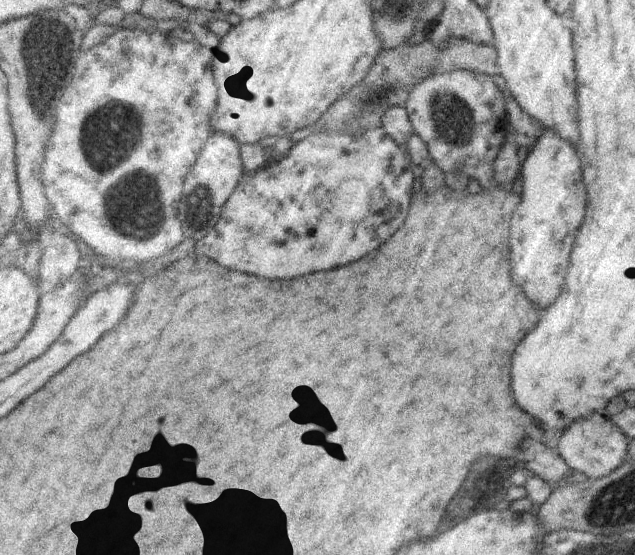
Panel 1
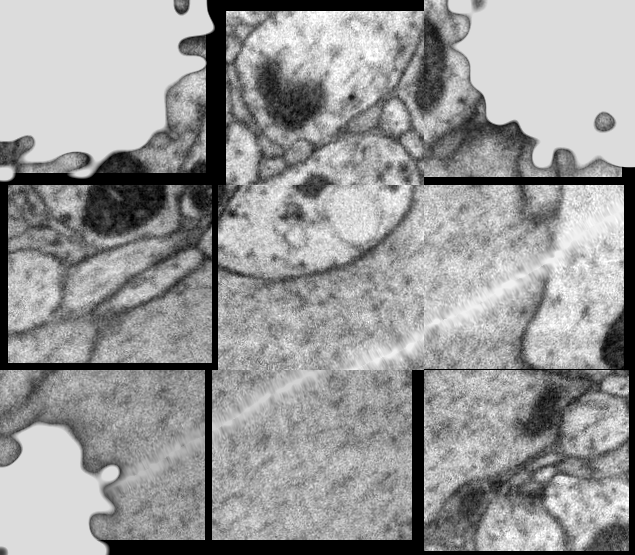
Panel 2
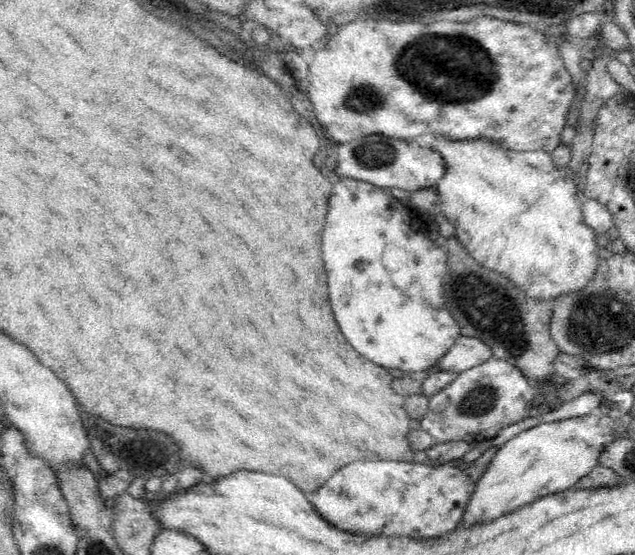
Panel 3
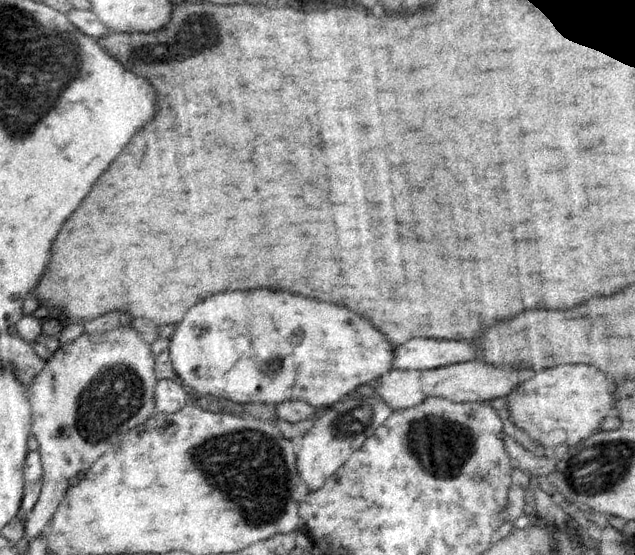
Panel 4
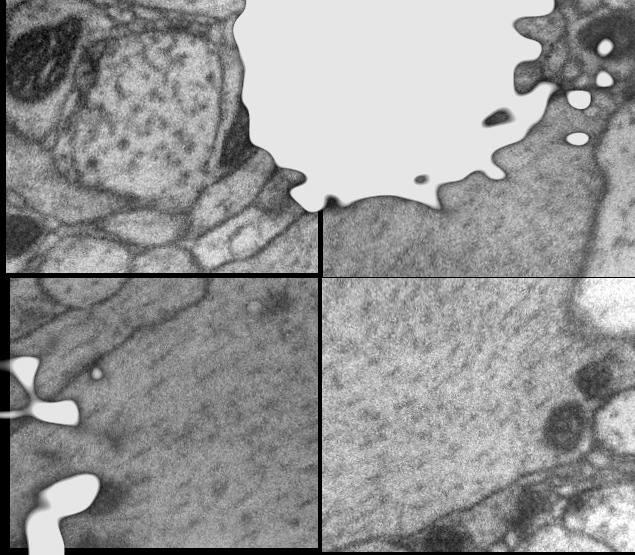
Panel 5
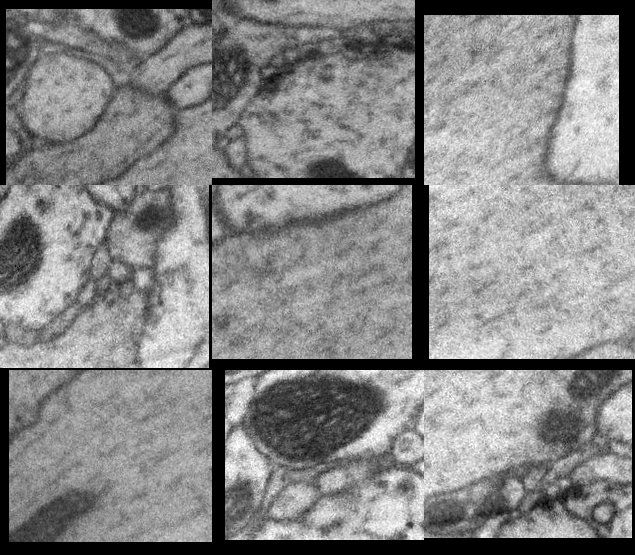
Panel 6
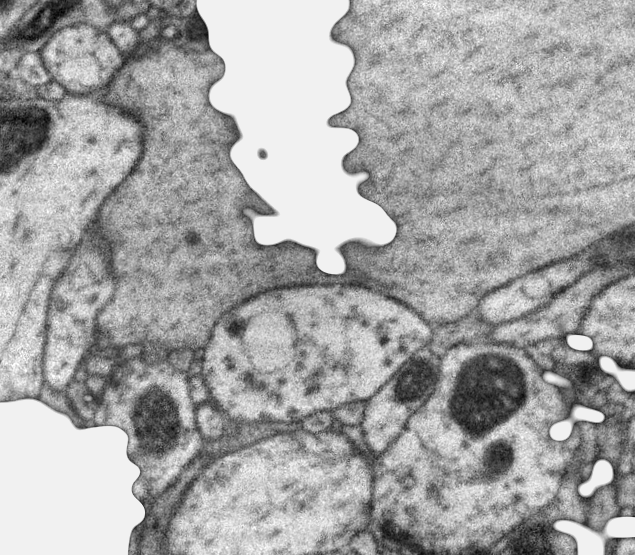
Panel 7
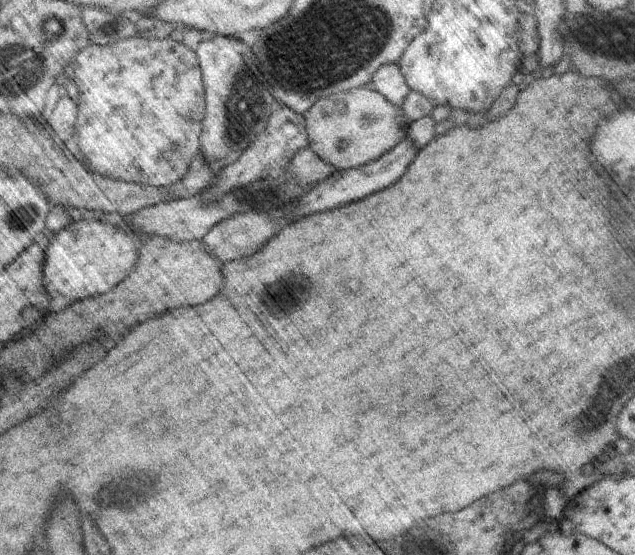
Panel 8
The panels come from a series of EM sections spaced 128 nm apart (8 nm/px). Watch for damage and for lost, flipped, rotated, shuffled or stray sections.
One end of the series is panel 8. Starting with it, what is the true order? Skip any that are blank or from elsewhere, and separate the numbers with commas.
8, 5, 6, 4, 2, 7, 1, 3

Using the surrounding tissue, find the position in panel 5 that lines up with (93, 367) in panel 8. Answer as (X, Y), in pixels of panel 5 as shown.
(113, 357)

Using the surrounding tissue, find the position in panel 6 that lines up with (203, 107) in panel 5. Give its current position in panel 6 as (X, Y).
(403, 110)

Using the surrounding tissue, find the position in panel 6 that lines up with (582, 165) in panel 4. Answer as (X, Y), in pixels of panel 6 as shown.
(146, 494)

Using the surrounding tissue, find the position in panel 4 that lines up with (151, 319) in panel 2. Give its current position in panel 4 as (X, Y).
(494, 319)

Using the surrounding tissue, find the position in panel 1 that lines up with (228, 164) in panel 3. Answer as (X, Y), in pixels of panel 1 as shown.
(199, 362)

